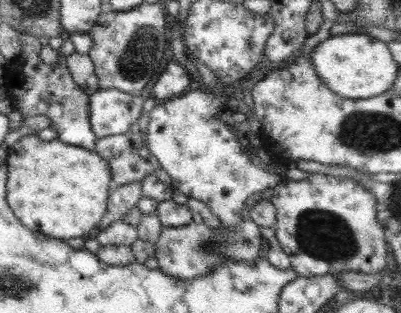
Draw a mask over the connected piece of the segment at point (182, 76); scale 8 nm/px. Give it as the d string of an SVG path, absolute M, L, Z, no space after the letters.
M175 61L168 63L153 86L155 99L160 103L183 95L189 89L191 79L192 76L188 70L179 63Z

